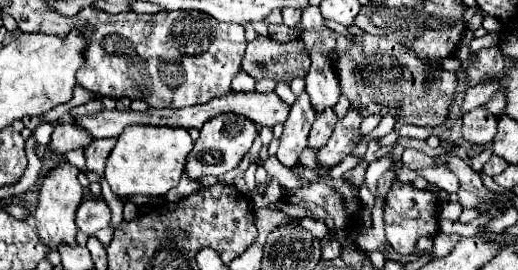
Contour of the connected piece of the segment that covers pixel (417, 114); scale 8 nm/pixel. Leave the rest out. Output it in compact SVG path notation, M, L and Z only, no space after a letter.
M340 33L336 35L338 35L338 55L340 55L338 57L340 91L350 99L352 107L362 107L366 115L392 113L400 123L430 125L430 127L442 125L442 121L448 115L448 107L452 105L452 95L456 87L454 73L426 65L426 61L420 59L416 53L386 37L364 33L364 35L356 35L356 43L352 45Z

